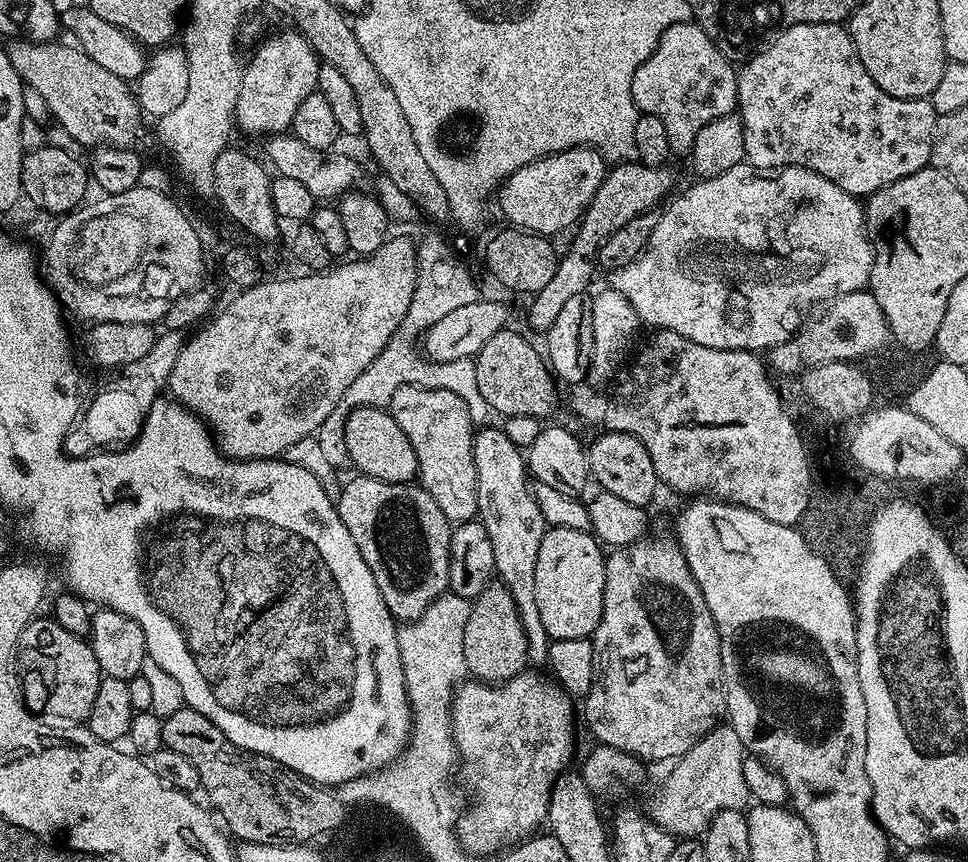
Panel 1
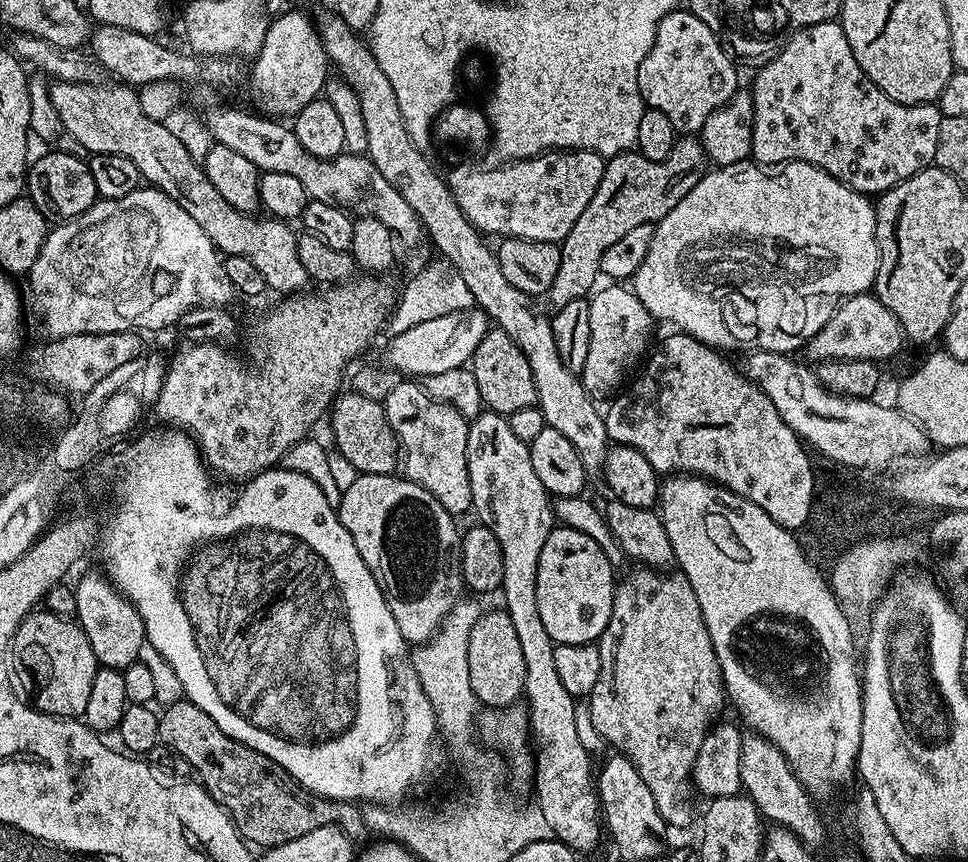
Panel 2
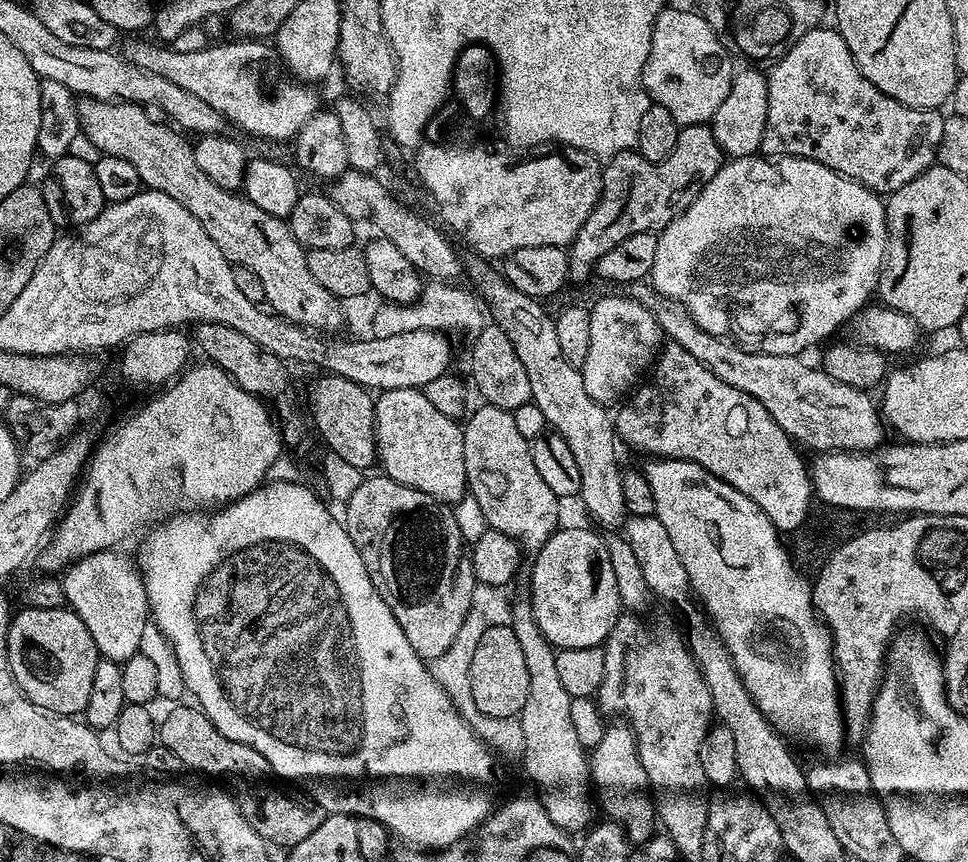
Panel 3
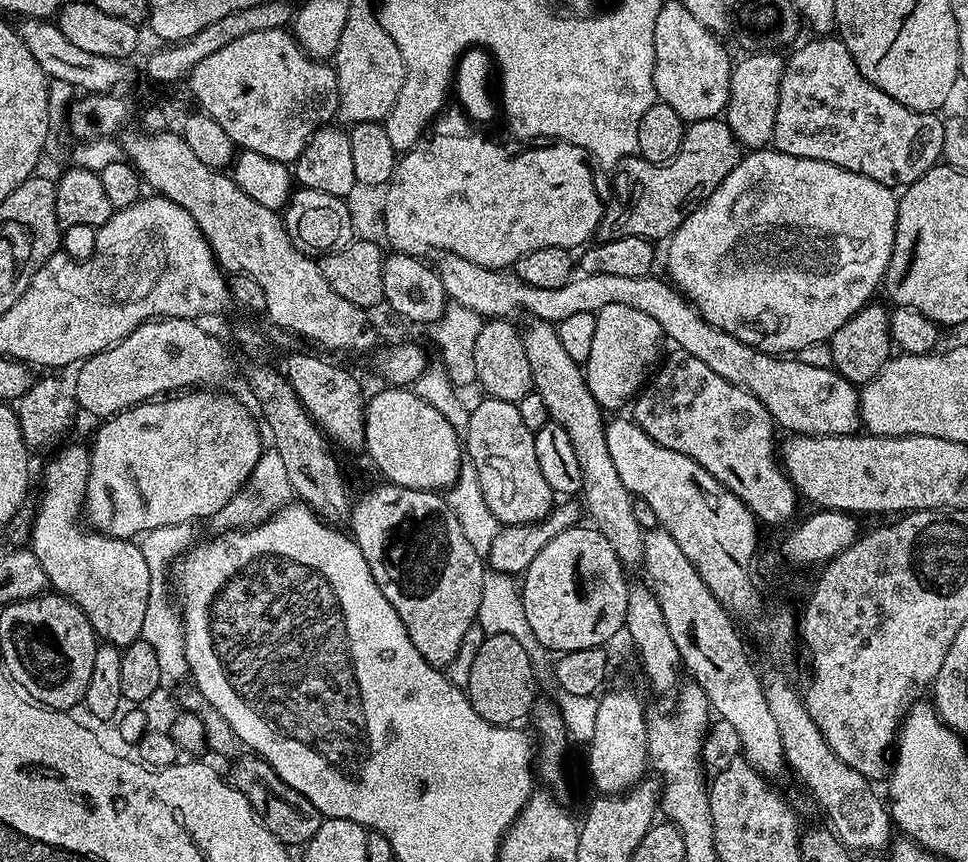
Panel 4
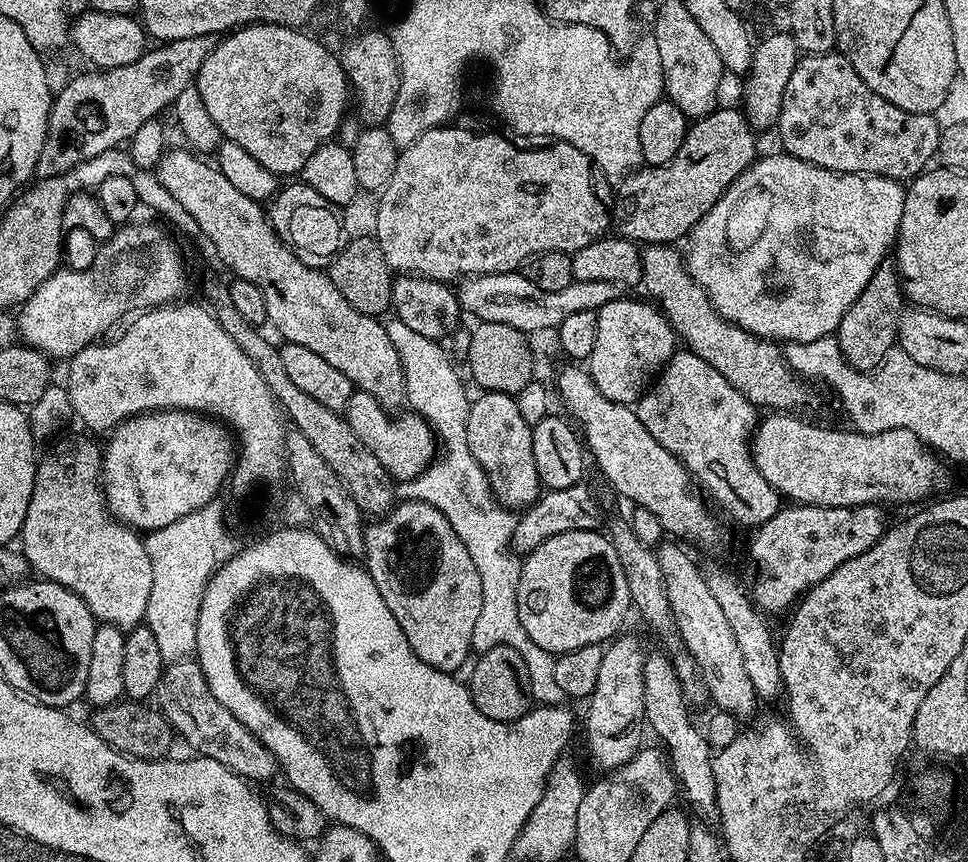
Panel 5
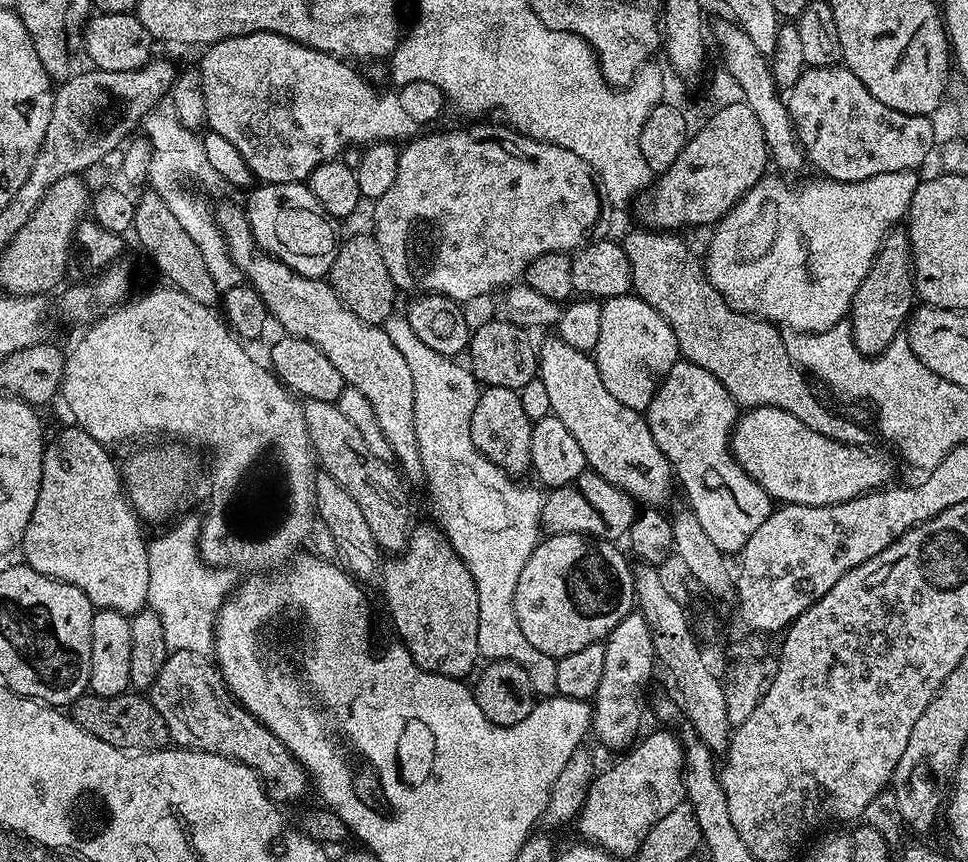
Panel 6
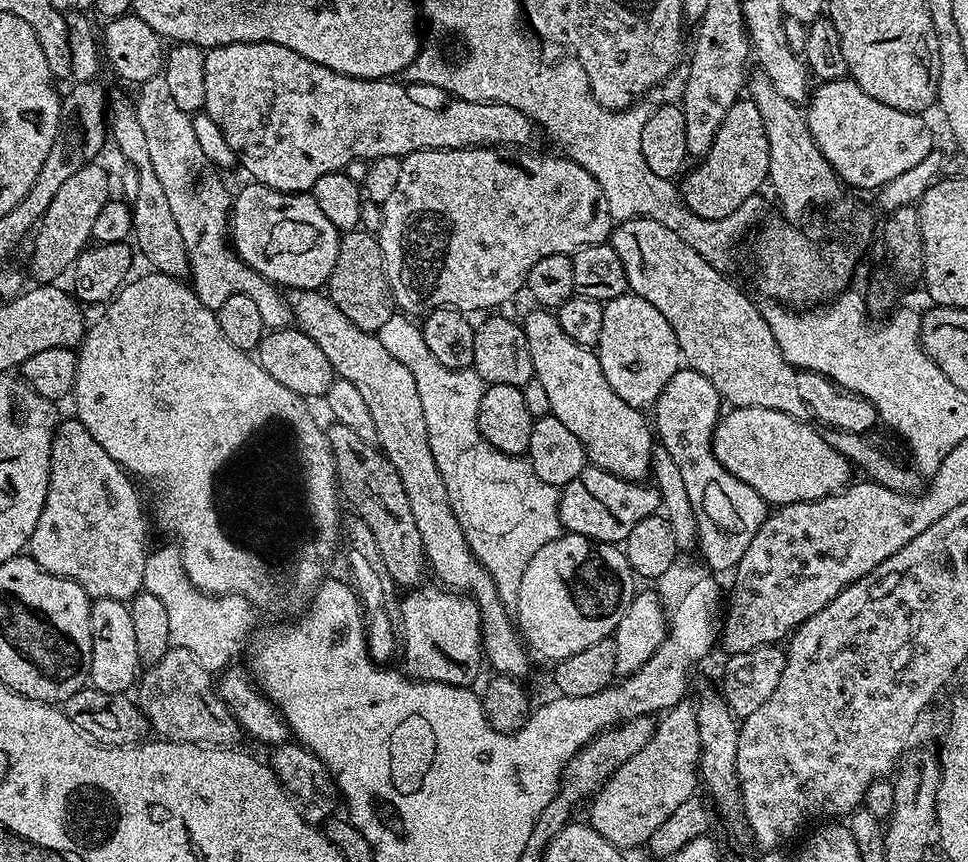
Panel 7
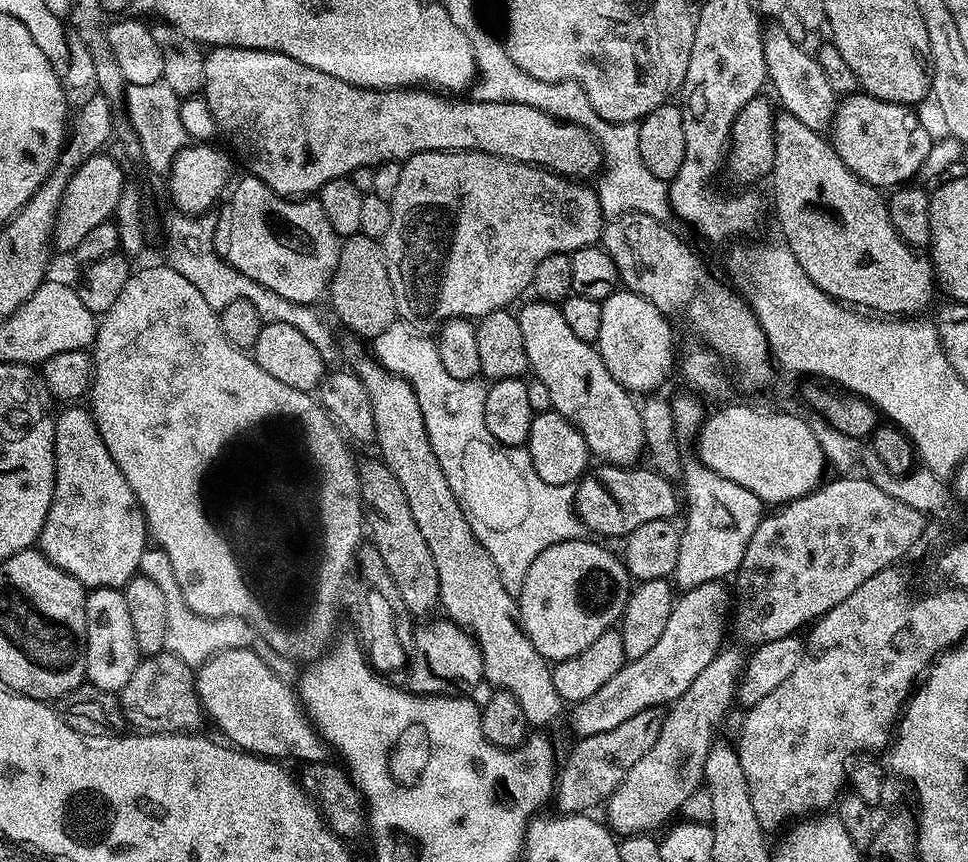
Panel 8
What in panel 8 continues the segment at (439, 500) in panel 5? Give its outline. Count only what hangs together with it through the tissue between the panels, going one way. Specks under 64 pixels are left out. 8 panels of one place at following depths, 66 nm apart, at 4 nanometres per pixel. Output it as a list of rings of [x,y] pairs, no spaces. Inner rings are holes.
[[[393,322],[382,335],[375,337],[375,359],[381,368],[401,376],[412,385],[418,406],[424,415],[426,434],[434,450],[434,458],[438,458],[438,466],[442,466],[442,474],[446,474],[446,482],[450,482],[450,490],[454,490],[454,498],[458,498],[470,522],[470,530],[474,530],[476,541],[486,550],[486,554],[494,558],[502,586],[506,586],[512,596],[519,597],[522,582],[526,582],[526,570],[530,570],[530,562],[534,562],[534,558],[538,558],[538,554],[542,554],[546,546],[579,540],[585,535],[586,525],[576,511],[573,489],[542,482],[542,478],[538,478],[538,470],[534,470],[527,447],[507,448],[505,444],[498,442],[498,438],[494,438],[494,434],[490,434],[490,430],[486,430],[487,387],[483,383],[480,385],[479,379],[450,378],[446,366],[442,366],[435,339],[427,340],[424,336],[427,335],[413,330],[403,322]]]

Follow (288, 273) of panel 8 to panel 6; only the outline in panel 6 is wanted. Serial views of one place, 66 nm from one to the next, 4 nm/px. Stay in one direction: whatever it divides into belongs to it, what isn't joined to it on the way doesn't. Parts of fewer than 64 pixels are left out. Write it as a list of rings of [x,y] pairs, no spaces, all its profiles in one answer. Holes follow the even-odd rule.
[[[261,183],[253,187],[247,196],[246,211],[256,246],[267,252],[272,259],[290,266],[290,270],[294,270],[299,276],[315,280],[327,277],[338,247],[337,225],[333,217],[322,210],[318,198],[310,194],[307,183]]]

